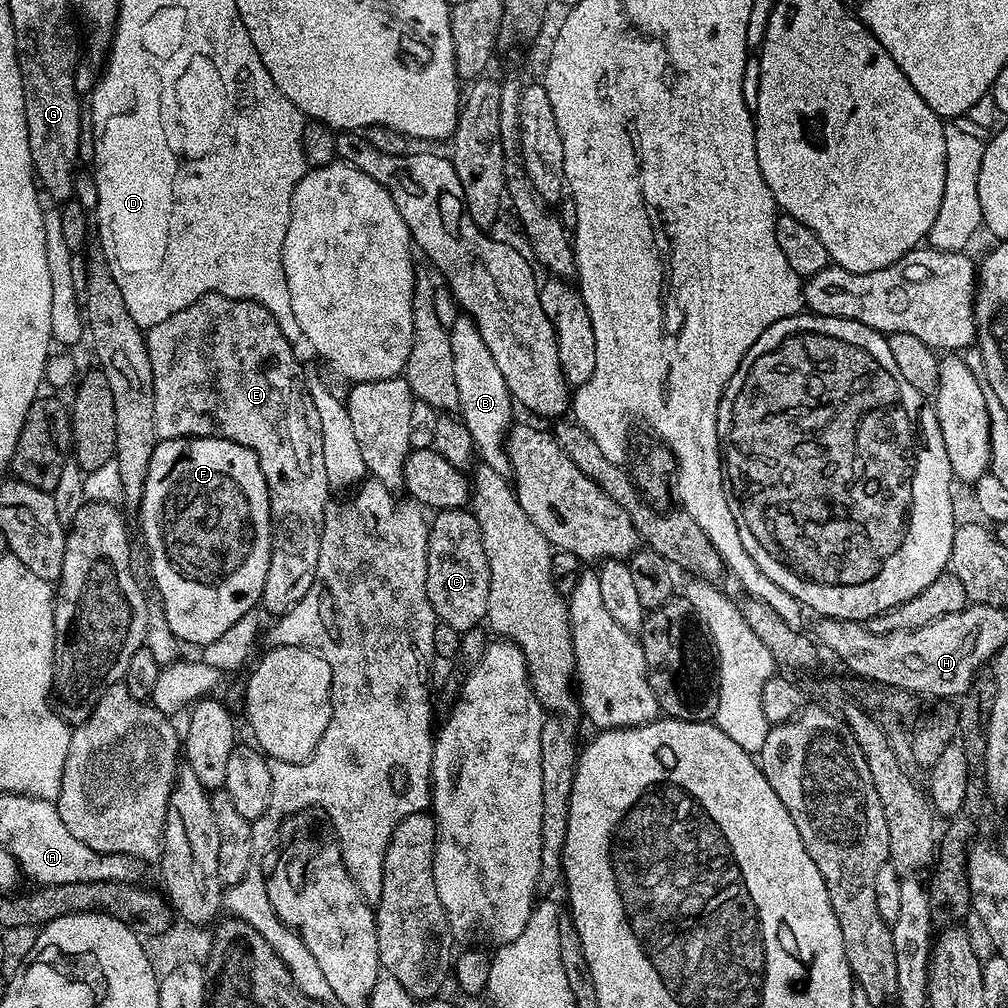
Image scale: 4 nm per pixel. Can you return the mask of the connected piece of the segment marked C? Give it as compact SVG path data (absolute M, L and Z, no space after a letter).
M467 507L442 508L431 517L428 526L426 598L430 598L430 606L437 621L446 626L454 626L454 630L460 633L485 623L490 598L490 566L486 562L486 549L482 547L482 530L478 530L478 518L474 518Z

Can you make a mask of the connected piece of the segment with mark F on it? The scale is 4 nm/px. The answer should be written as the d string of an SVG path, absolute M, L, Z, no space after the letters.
M218 436L160 440L150 459L138 503L140 532L148 547L148 568L152 571L150 580L161 595L170 630L185 645L203 646L214 642L214 638L230 630L242 614L260 604L266 570L270 570L270 498L258 458L246 446Z

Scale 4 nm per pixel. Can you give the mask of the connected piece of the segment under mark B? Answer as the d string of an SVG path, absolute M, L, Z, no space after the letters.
M460 314L450 329L450 350L454 353L454 383L458 386L458 402L460 403L458 415L470 432L470 438L473 439L473 446L479 459L494 470L498 470L498 474L508 476L510 469L506 441L508 430L514 423L514 417L512 417L514 401L506 386L506 378L502 378L494 358L490 358L490 349L486 347L486 342L482 342L482 334L478 334L478 326L469 316Z

